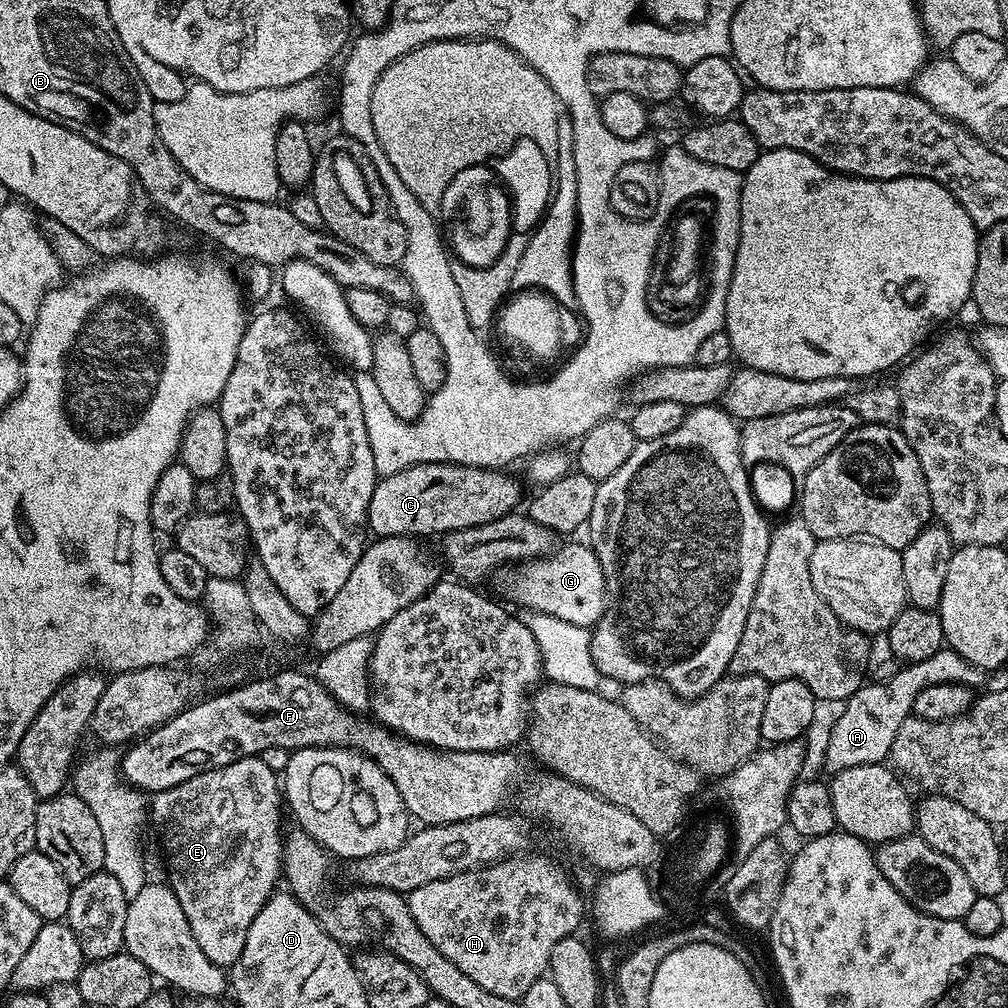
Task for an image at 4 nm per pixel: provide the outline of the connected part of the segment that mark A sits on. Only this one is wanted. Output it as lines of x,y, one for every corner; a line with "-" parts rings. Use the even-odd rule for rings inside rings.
945,646
930,658
922,658
922,662
905,663
894,678
866,682
849,700
843,701
841,708
844,709
832,724
828,745
824,748
825,770
828,774
835,774
842,770
850,770
850,766
885,763
894,746
894,734
898,734
898,726
902,726
902,722
906,722
912,715
914,698
918,698
918,694
922,694
926,686
964,684
976,690
979,689
984,676
985,669
974,666
974,662
966,662
962,654

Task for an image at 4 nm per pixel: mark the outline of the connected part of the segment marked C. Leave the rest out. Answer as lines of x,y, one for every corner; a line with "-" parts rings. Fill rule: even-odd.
419,464
398,474
381,476
370,494
368,531
373,537
443,537
463,528
482,526
508,516
521,507
520,484
499,468
461,464

